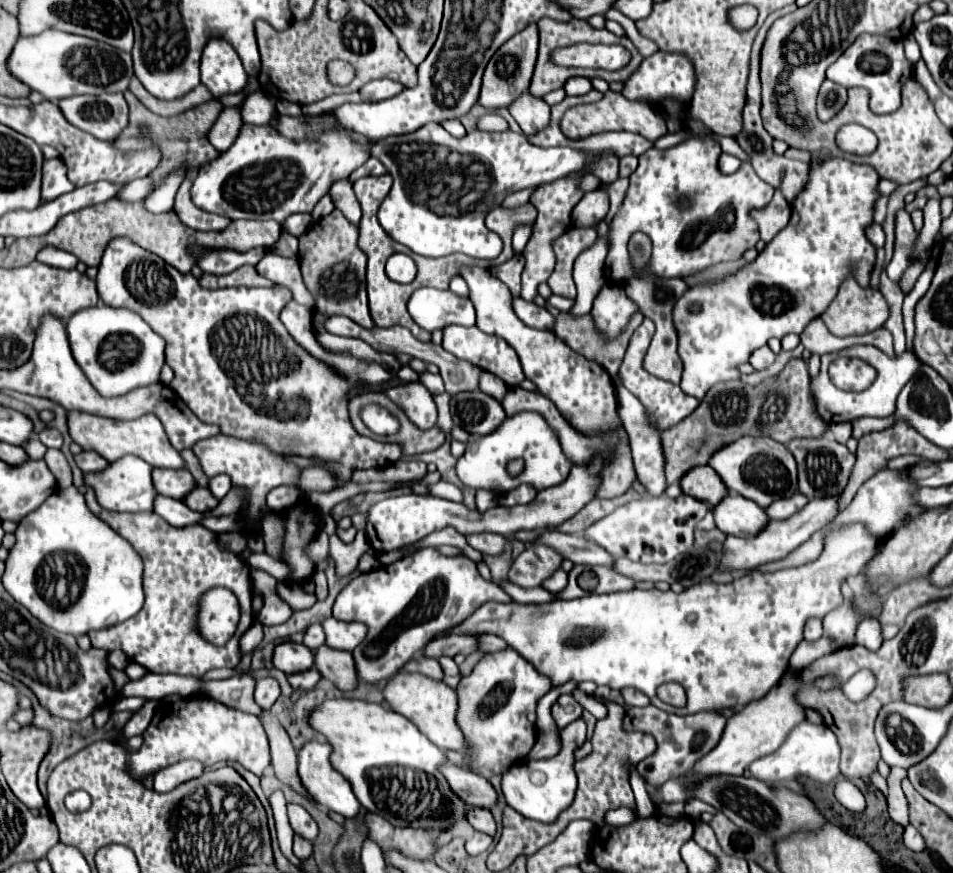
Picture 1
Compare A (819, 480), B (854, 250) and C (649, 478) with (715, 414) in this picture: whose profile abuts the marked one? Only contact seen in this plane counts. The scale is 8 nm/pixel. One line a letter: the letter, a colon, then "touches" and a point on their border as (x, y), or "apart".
A: touches (806, 436)
B: touches (717, 385)
C: touches (664, 455)

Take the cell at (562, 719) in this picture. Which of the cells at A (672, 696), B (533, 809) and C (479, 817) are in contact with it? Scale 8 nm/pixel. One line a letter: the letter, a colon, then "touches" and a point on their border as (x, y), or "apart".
A: apart
B: touches (569, 723)
C: apart

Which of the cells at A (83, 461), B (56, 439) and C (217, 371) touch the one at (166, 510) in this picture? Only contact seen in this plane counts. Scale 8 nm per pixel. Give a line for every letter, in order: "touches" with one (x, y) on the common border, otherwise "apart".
A: apart
B: apart
C: apart

